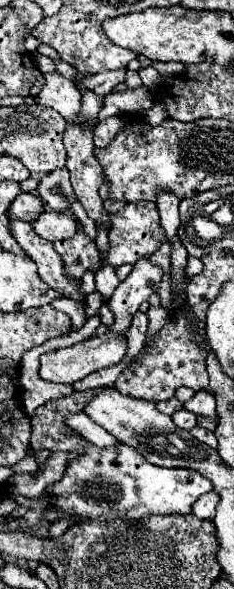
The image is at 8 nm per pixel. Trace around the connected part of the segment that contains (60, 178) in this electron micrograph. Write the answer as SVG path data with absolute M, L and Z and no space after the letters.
M65 167L55 169L53 173L47 173L45 177L41 177L37 193L47 205L47 209L53 209L53 211L67 211L69 205L77 199L69 183L69 171Z

